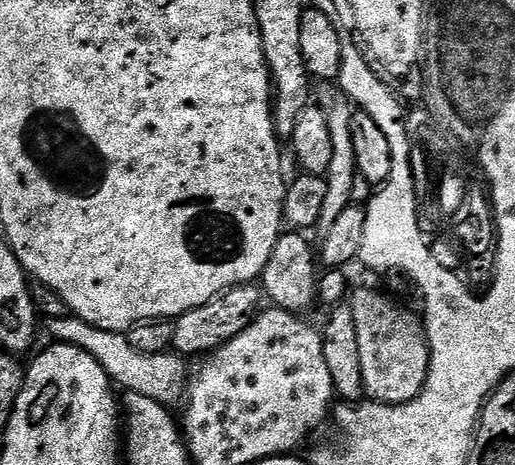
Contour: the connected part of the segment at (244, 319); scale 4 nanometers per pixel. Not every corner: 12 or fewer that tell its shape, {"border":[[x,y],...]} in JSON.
{"border":[[255,284],[235,285],[175,318],[172,349],[208,355],[262,309]]}

